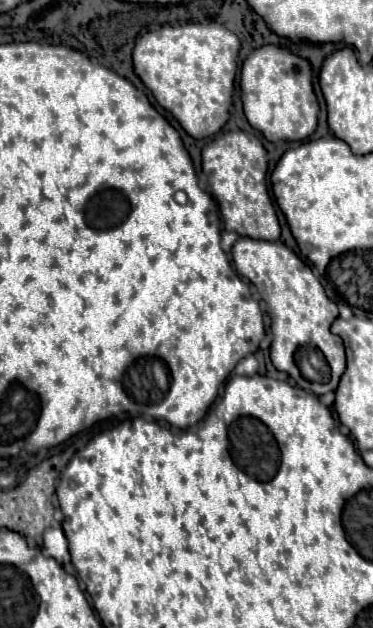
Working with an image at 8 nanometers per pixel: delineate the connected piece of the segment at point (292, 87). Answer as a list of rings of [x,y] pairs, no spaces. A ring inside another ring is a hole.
[[[262,46],[242,62],[240,90],[248,124],[262,132],[266,140],[298,142],[316,130],[320,106],[312,88],[312,70],[306,60],[278,46]]]

